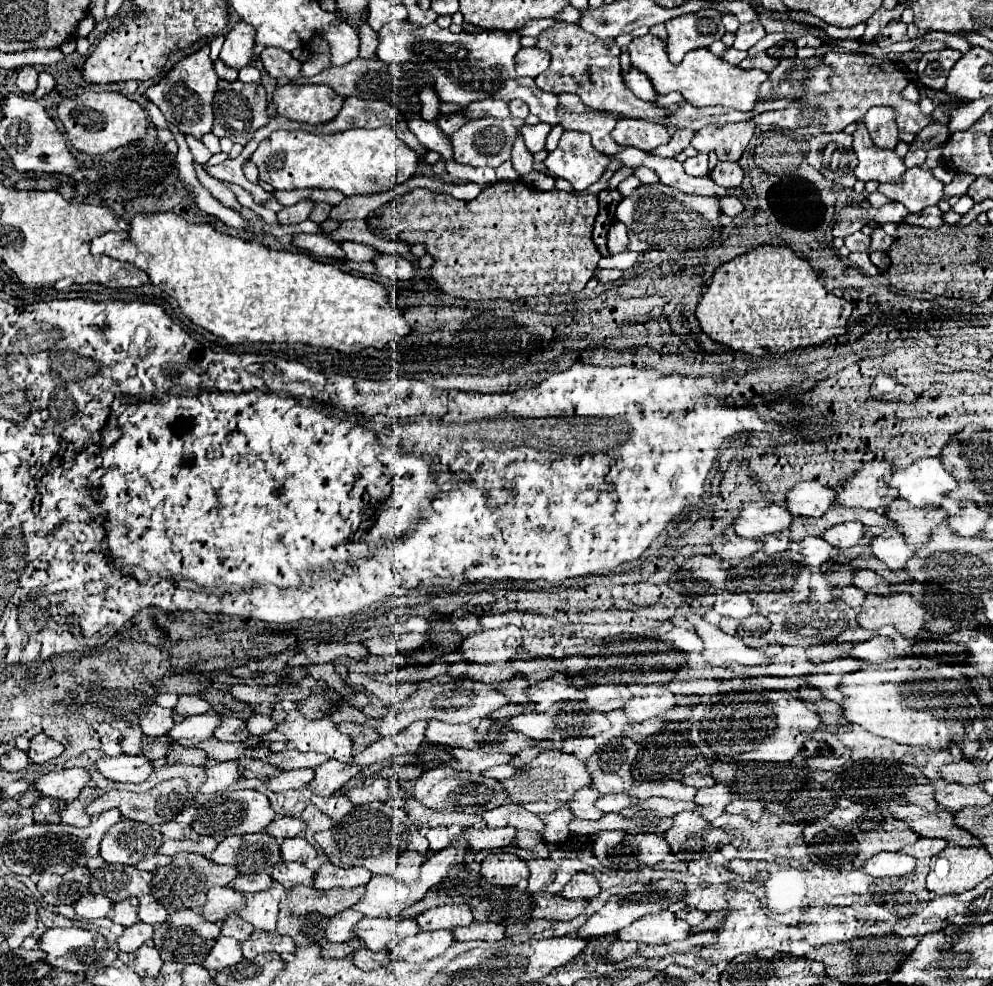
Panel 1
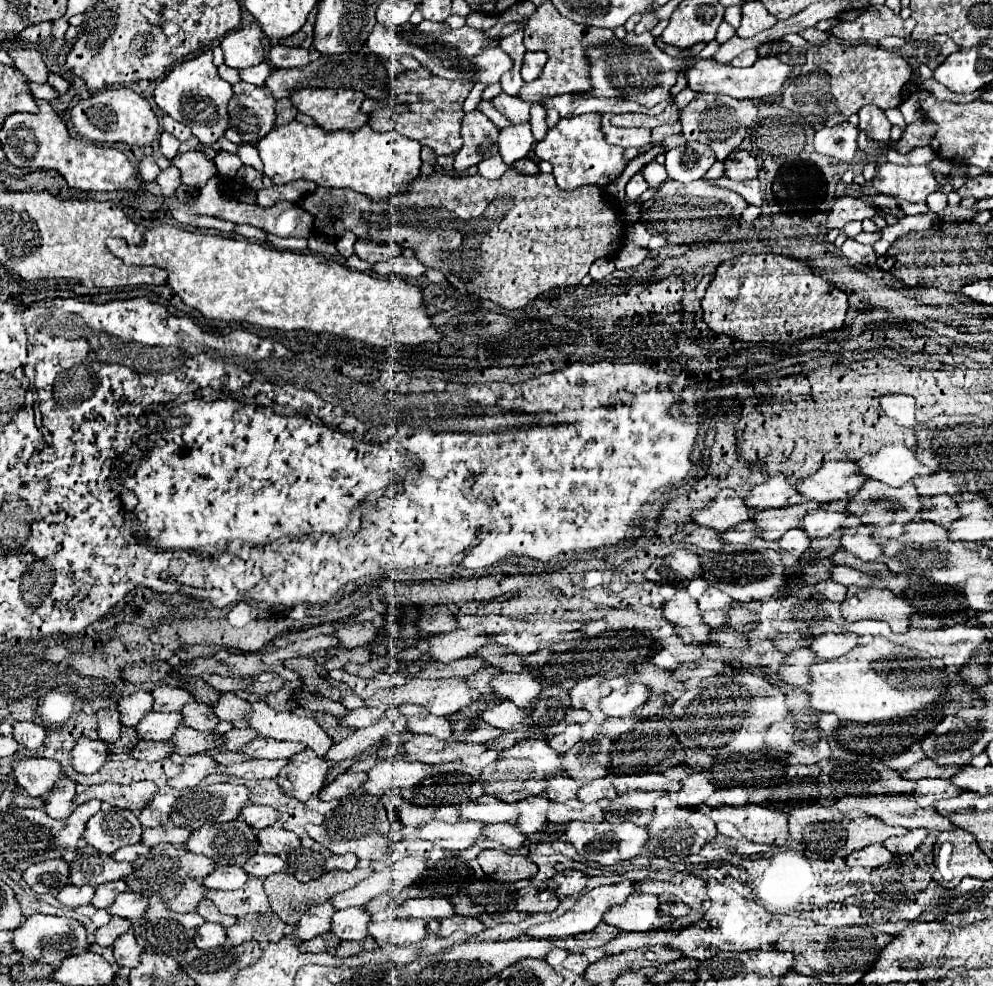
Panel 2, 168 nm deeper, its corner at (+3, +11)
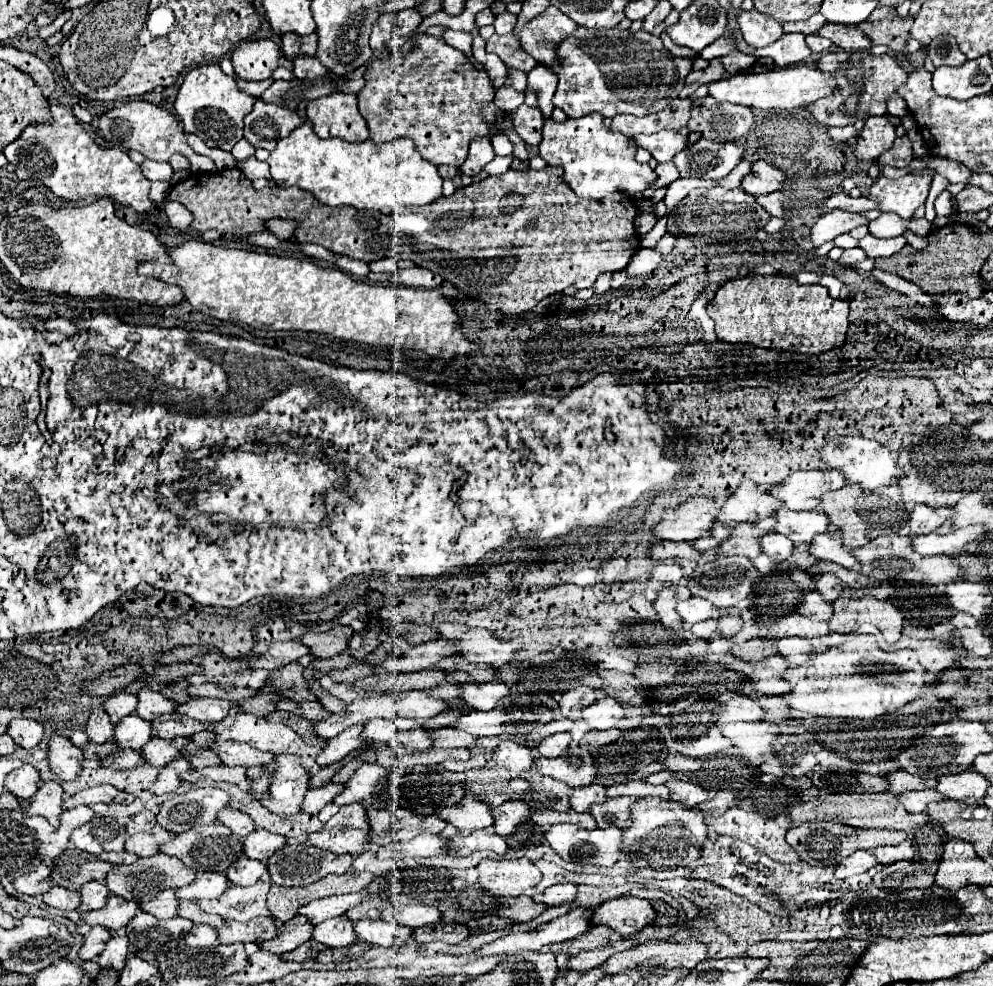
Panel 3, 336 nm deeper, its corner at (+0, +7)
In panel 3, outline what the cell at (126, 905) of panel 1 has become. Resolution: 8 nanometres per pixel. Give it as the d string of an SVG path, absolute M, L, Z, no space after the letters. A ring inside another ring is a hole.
M88 882L88 886L84 886L84 890L80 890L80 896L82 896L82 904L86 904L90 910L100 910L100 908L104 908L110 892L100 882Z

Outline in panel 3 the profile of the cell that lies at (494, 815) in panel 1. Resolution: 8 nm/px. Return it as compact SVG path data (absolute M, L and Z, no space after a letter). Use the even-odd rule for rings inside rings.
M464 798L462 802L458 802L458 806L440 810L440 818L456 826L462 834L494 826L492 808L486 802L478 802L474 798Z

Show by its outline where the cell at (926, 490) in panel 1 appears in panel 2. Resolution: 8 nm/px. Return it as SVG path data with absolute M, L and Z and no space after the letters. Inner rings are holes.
M903 444L881 446L875 454L865 454L857 466L861 470L861 476L879 480L887 486L903 486L923 472L923 466L915 458L915 452Z

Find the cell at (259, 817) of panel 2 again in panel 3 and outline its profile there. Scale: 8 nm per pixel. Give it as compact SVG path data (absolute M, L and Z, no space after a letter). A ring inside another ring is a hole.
M224 808L224 810L220 812L220 816L218 816L218 822L220 822L220 824L228 824L230 830L232 830L232 834L236 834L236 836L240 836L240 838L248 836L248 834L254 830L252 818L246 816L244 812L232 810L232 808Z

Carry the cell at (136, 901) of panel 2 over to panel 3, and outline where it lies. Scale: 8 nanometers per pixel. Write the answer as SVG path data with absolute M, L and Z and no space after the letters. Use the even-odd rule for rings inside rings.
M110 894L108 902L102 910L86 912L86 914L82 914L82 918L90 926L104 926L108 930L118 930L118 928L124 928L136 916L138 910L140 910L140 904L122 900L120 896Z

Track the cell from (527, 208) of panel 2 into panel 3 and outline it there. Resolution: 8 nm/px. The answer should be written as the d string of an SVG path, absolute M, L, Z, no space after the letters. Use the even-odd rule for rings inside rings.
M546 166L544 170L540 172L534 172L534 170L508 170L506 174L502 176L488 176L480 182L474 182L470 186L460 186L456 188L456 192L452 196L442 196L438 198L436 202L428 204L428 206L420 206L420 208L414 208L414 210L408 210L404 214L380 214L376 210L356 210L354 206L328 206L328 204L322 204L322 202L316 202L314 194L308 194L300 188L262 188L262 190L254 190L252 188L252 182L238 170L238 168L232 168L232 170L222 170L222 172L216 172L216 174L190 174L186 180L178 182L172 186L170 194L168 194L168 200L176 200L180 204L184 204L192 214L194 214L194 222L192 222L192 228L198 230L198 232L206 232L206 230L218 230L220 234L240 234L240 236L248 236L252 232L260 232L262 230L262 224L264 220L268 218L294 218L300 222L300 228L294 232L294 240L298 242L314 242L314 244L320 244L324 248L328 248L330 252L334 254L346 254L350 258L356 258L356 260L362 260L362 262L374 262L374 260L380 260L380 258L396 258L396 260L412 260L414 264L422 266L422 268L428 268L436 274L440 274L444 280L452 282L464 296L468 298L480 298L484 300L490 308L494 310L500 310L502 314L522 314L522 312L528 312L532 310L542 298L550 296L550 294L556 294L556 292L564 292L568 286L576 286L576 288L590 288L594 284L594 280L604 274L604 272L616 272L616 270L624 270L626 264L630 262L632 254L640 248L640 238L636 234L636 228L634 228L634 218L638 214L638 210L634 208L632 200L628 194L608 194L606 198L602 200L580 200L576 198L576 194L572 194L572 190L568 190L568 186L564 186L562 182L562 170L560 168L552 168L552 166Z

